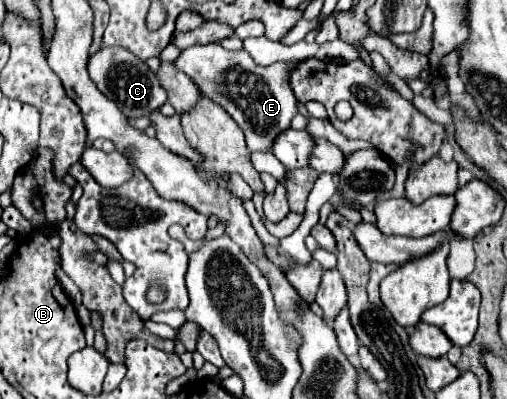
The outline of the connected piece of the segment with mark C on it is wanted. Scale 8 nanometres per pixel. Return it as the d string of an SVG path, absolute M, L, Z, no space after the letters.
M121 46L99 48L99 52L89 58L89 76L95 86L105 96L109 96L109 100L113 100L117 108L129 118L139 118L157 112L167 102L167 94L161 88L155 72L151 72L143 60L137 60L137 56L133 56Z

